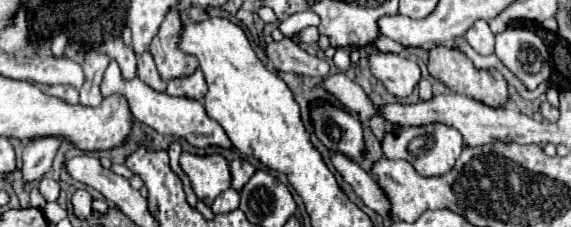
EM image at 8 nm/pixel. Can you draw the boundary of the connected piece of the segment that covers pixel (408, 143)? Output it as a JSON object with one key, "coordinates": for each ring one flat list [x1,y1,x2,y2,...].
{"coordinates":[[438,122,426,126,410,126,386,134,382,140,382,152,392,160,408,160,422,176,442,176,450,172,462,152,462,134,456,128]]}

